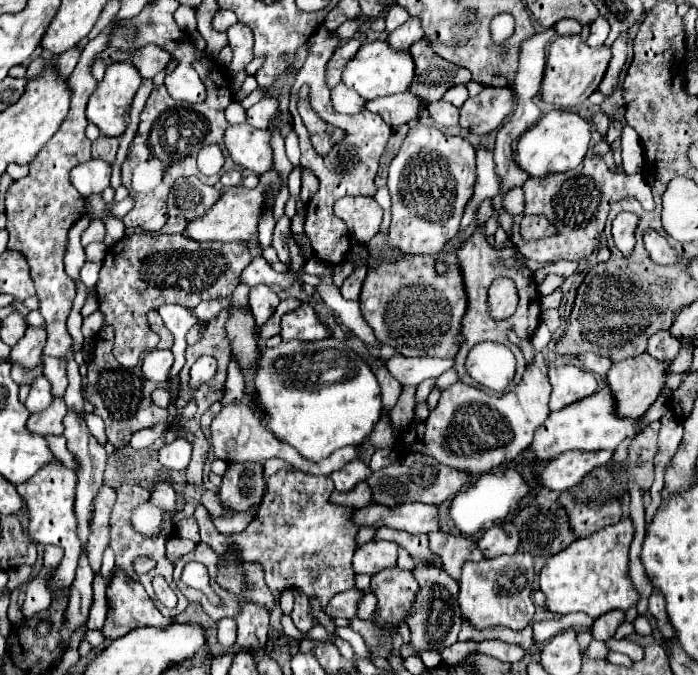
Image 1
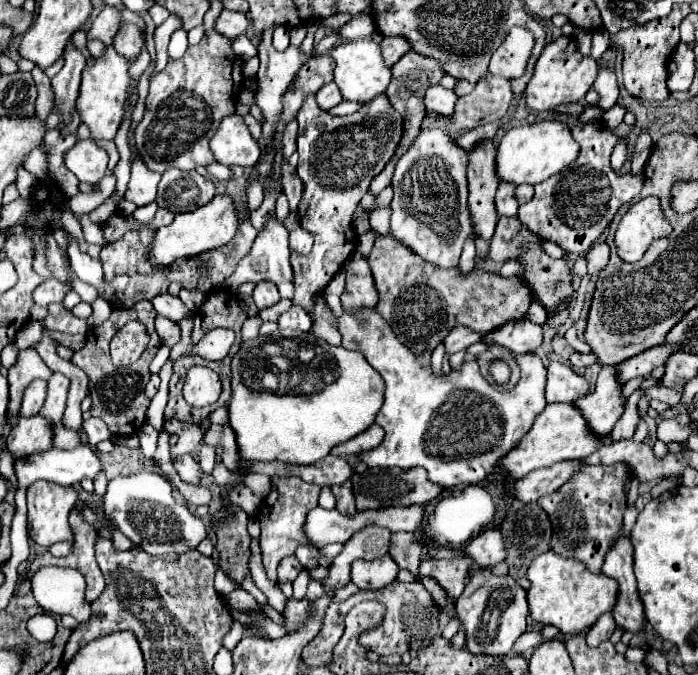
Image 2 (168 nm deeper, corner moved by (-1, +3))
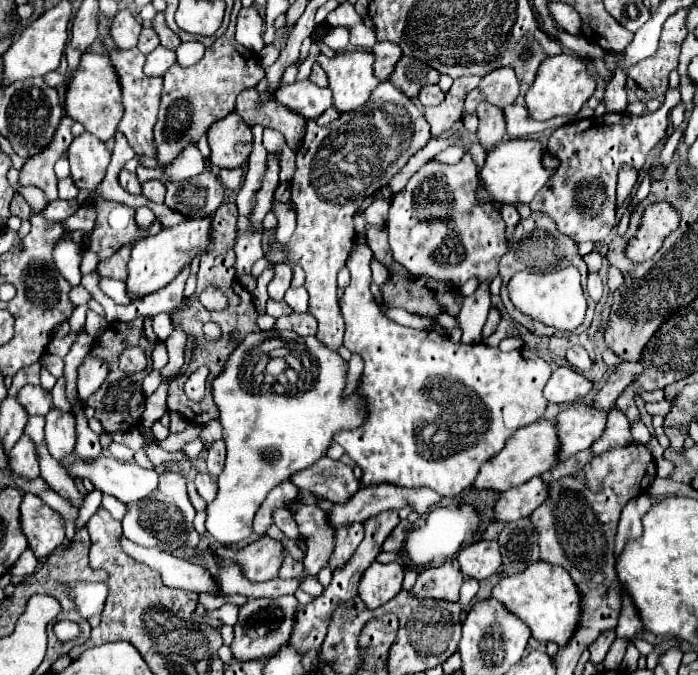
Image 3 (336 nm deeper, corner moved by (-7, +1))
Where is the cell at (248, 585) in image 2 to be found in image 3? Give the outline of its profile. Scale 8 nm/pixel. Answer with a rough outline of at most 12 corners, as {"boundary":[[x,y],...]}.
{"boundary":[[248,334],[212,381],[226,443],[206,531],[246,539],[266,495],[366,419],[346,361],[316,337],[312,389],[270,392]]}

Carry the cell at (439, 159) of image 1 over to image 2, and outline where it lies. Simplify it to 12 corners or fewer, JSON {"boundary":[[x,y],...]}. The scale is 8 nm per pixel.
{"boundary":[[422,127],[392,177],[390,235],[458,267],[468,151]]}

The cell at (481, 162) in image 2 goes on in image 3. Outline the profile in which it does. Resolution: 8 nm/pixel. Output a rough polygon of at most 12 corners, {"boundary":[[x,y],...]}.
{"boundary":[[478,105],[480,143],[492,149],[506,135],[504,111]]}

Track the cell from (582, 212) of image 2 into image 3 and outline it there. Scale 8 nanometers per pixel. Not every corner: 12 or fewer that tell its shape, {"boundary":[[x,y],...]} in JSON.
{"boundary":[[668,109],[550,133],[530,203],[576,243],[616,225],[616,177],[668,137]]}

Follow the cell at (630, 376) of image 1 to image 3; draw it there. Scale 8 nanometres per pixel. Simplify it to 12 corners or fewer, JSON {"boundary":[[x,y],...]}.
{"boundary":[[570,405],[556,417],[558,461],[588,449],[606,413]]}

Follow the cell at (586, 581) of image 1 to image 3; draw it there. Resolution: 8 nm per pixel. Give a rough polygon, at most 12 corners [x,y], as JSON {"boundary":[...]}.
{"boundary":[[538,561],[490,597],[542,643],[574,635],[580,593],[566,569]]}

